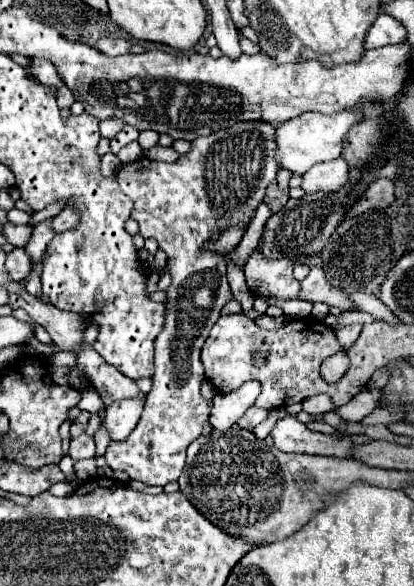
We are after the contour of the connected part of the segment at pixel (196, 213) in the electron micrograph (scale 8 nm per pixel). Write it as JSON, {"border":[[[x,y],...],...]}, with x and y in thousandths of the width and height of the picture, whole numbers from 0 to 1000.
{"border":[[[580,206],[565,217],[469,237],[459,258],[420,278],[343,268],[295,282],[280,295],[295,326],[324,343],[319,374],[333,377],[338,401],[382,411],[386,428],[406,435],[415,473],[396,517],[401,548],[377,575],[367,664],[353,674],[343,712],[300,753],[266,753],[251,776],[261,797],[304,804],[314,817],[353,828],[425,821],[444,800],[454,759],[483,746],[488,725],[502,718],[507,688],[483,674],[483,657],[498,647],[483,596],[541,517],[560,510],[560,497],[546,476],[546,439],[507,425],[493,432],[493,418],[556,387],[604,384],[647,316],[667,305],[676,285],[667,254],[667,217],[657,210]]]}

